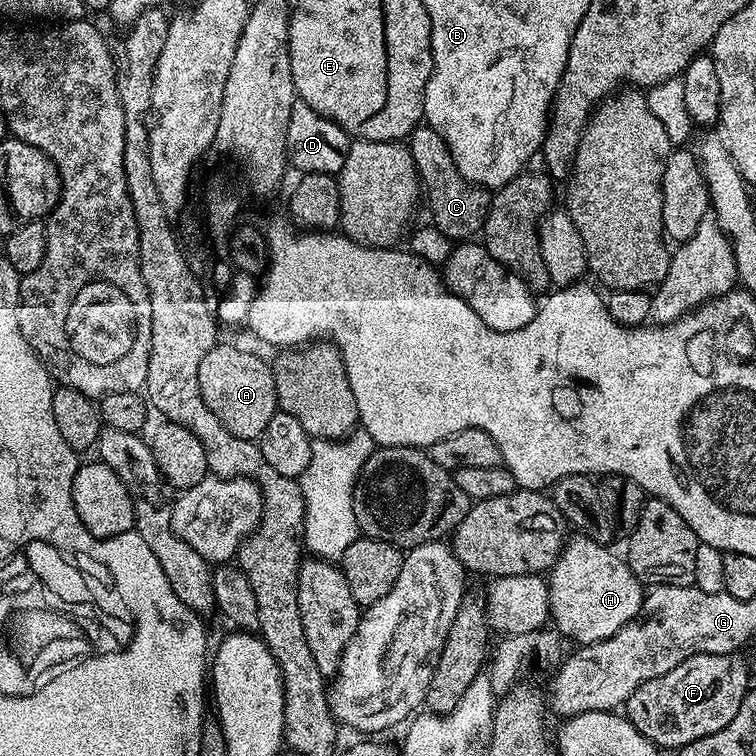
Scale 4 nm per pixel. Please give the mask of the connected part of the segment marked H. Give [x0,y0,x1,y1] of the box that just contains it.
[546,535,645,645]

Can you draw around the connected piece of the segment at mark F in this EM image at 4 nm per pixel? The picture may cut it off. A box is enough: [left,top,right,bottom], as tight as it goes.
[626,654,749,750]

